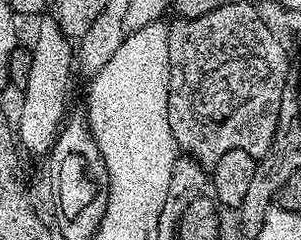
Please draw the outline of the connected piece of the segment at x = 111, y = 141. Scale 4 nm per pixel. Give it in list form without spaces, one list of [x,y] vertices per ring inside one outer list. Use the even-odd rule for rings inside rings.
[[[163,20],[149,22],[149,26],[141,26],[105,62],[100,72],[94,73],[91,93],[87,96],[87,121],[91,127],[93,138],[105,158],[105,166],[109,172],[115,168],[135,168],[135,172],[159,172],[159,164],[167,168],[167,164],[174,164],[177,157],[175,139],[169,126],[169,27]]]

